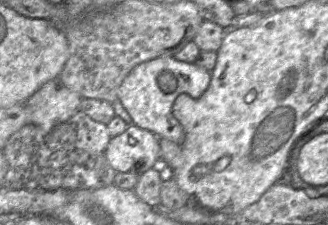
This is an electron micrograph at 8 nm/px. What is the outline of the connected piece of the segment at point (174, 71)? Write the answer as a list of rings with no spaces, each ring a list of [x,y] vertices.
[[[161,56],[135,66],[118,88],[117,99],[129,113],[134,125],[181,145],[185,133],[172,114],[172,105],[181,93],[199,98],[207,90],[210,81],[211,72],[194,63],[178,61],[173,56]]]

